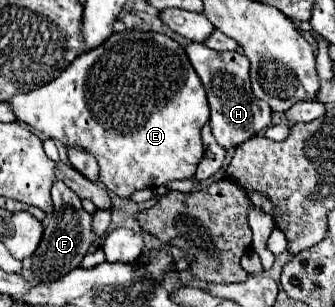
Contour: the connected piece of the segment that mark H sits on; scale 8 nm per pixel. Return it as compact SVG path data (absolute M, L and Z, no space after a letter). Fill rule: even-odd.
M199 42L189 44L185 52L205 86L211 108L213 136L225 150L247 142L251 136L271 126L271 108L263 100L253 96L249 82L249 60L241 52L217 52Z

